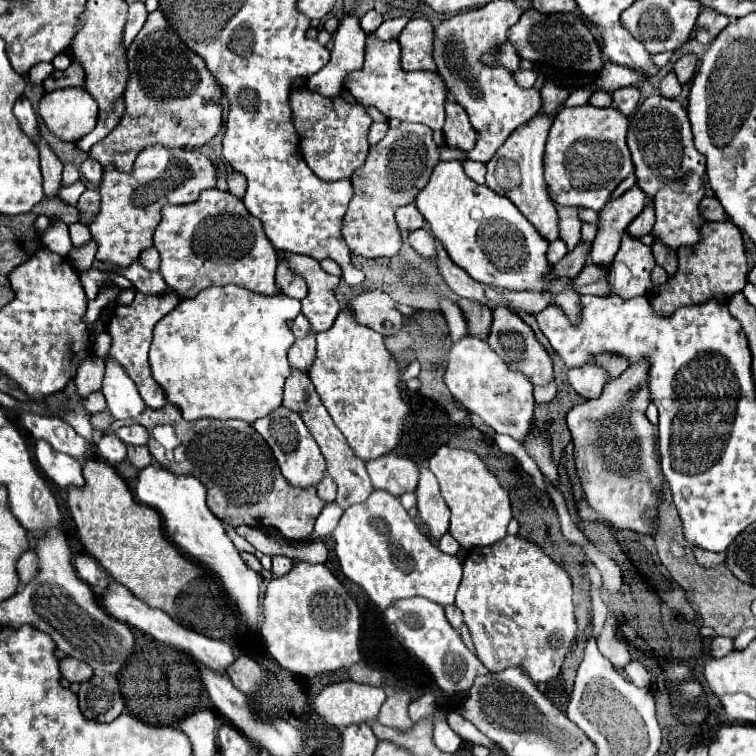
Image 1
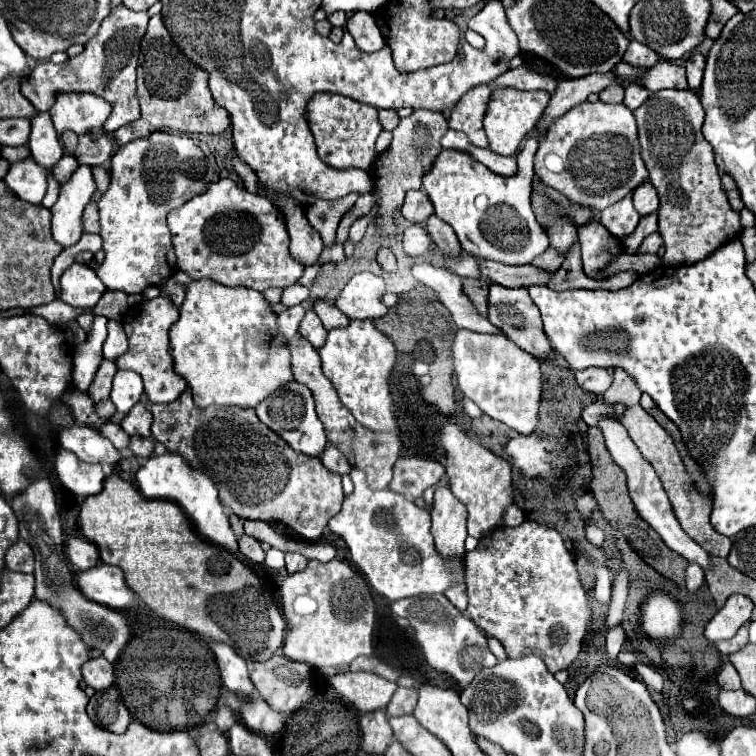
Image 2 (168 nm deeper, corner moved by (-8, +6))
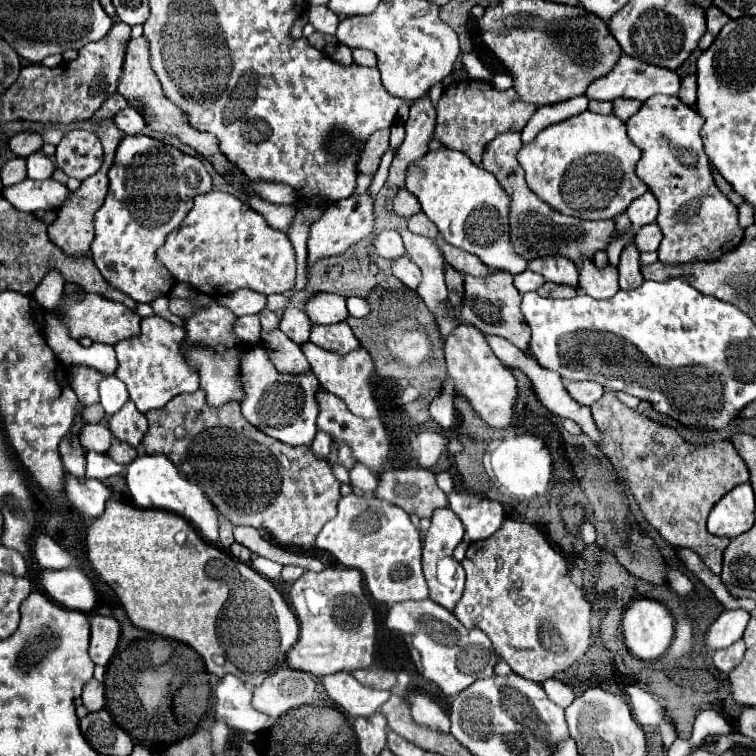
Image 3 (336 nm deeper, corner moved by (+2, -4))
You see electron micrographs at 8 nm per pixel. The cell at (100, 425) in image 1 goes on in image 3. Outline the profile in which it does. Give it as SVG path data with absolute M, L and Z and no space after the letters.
M95 403L95 405L85 407L83 413L81 413L81 417L83 417L85 423L89 423L89 421L91 421L91 423L99 423L99 421L105 419L105 411L103 411L103 407L101 407L99 403Z

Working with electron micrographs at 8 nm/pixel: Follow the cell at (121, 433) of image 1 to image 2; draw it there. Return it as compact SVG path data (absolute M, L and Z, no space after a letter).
M137 403L121 421L121 427L129 435L141 435L141 437L151 437L151 413L145 409L145 403Z

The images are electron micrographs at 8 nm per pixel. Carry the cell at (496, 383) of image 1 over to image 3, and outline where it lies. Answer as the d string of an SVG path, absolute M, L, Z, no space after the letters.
M461 323L447 339L445 339L445 361L447 373L455 381L457 395L463 395L471 401L473 409L495 429L505 429L511 423L513 405L517 397L517 381L507 365L503 365L495 353L491 351L487 337L471 325Z

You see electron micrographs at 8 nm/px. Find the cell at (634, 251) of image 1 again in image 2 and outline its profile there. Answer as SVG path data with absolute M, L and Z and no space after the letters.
M653 233L651 237L647 237L641 245L639 245L639 249L637 249L637 255L645 255L645 253L651 253L651 255L655 255L657 251L659 251L659 247L661 247L661 235L659 233Z

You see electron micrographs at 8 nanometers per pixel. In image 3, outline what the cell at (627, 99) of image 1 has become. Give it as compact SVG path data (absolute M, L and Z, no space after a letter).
M615 99L613 101L613 115L617 115L621 121L627 121L641 109L641 101L635 99Z

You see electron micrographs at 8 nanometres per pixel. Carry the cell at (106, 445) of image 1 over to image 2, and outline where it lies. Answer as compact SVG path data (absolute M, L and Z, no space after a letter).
M105 423L101 429L101 435L103 437L107 437L111 443L113 443L113 447L115 449L119 449L119 451L125 451L127 447L129 447L129 435L121 429L121 425L117 425L117 423Z

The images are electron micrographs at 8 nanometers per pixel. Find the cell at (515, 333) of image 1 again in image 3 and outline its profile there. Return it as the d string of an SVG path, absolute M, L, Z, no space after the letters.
M491 271L487 277L473 277L465 275L465 293L461 303L461 321L465 325L479 327L485 335L497 335L513 343L515 347L521 347L527 351L529 345L529 325L525 323L521 311L521 295L513 285L513 275L509 271Z

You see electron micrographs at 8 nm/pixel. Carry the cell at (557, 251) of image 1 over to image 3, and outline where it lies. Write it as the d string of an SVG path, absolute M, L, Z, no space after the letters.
M523 271L519 275L515 275L515 287L519 289L519 293L527 293L527 291L537 291L541 285L545 283L545 279L533 271Z

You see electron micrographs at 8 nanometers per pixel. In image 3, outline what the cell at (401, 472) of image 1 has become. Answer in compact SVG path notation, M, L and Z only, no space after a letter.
M391 469L381 473L375 497L385 499L419 519L431 517L435 509L447 507L447 495L437 487L429 469Z

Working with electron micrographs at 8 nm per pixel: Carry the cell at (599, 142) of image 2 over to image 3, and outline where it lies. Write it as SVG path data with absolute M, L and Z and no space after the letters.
M591 111L545 127L517 153L529 189L553 209L579 219L613 219L647 191L647 185L635 175L639 157L641 151L627 137L621 119Z

